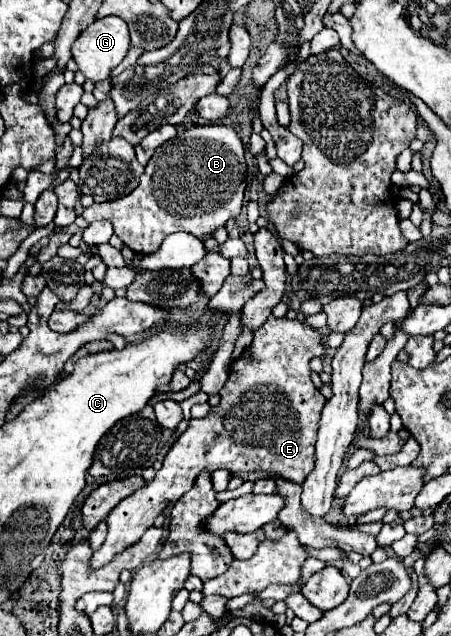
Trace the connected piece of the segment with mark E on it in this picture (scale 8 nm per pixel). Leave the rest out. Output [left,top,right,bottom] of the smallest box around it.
[91,316,325,568]

